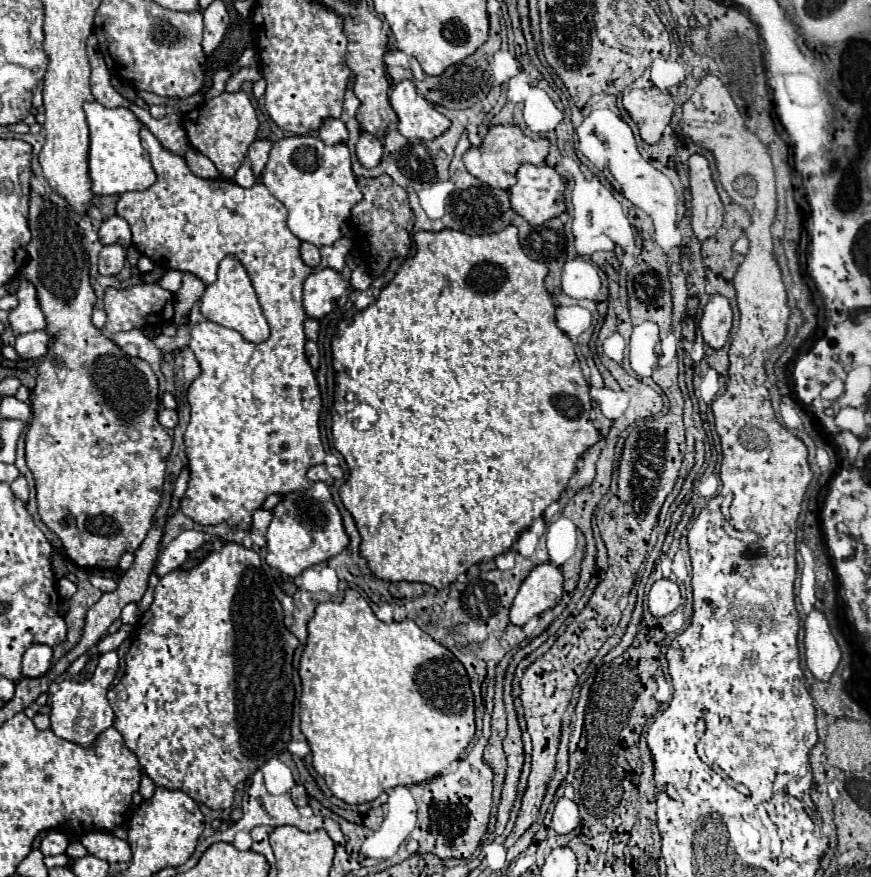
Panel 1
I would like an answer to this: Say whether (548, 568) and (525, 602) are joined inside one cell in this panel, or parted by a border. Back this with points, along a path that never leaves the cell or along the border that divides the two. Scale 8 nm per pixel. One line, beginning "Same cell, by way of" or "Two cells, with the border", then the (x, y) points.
Same cell, by way of (539, 588)

